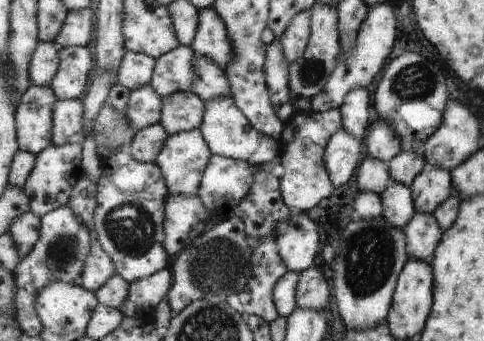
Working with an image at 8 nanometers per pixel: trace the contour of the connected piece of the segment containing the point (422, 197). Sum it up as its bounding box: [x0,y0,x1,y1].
[410,165,451,215]

